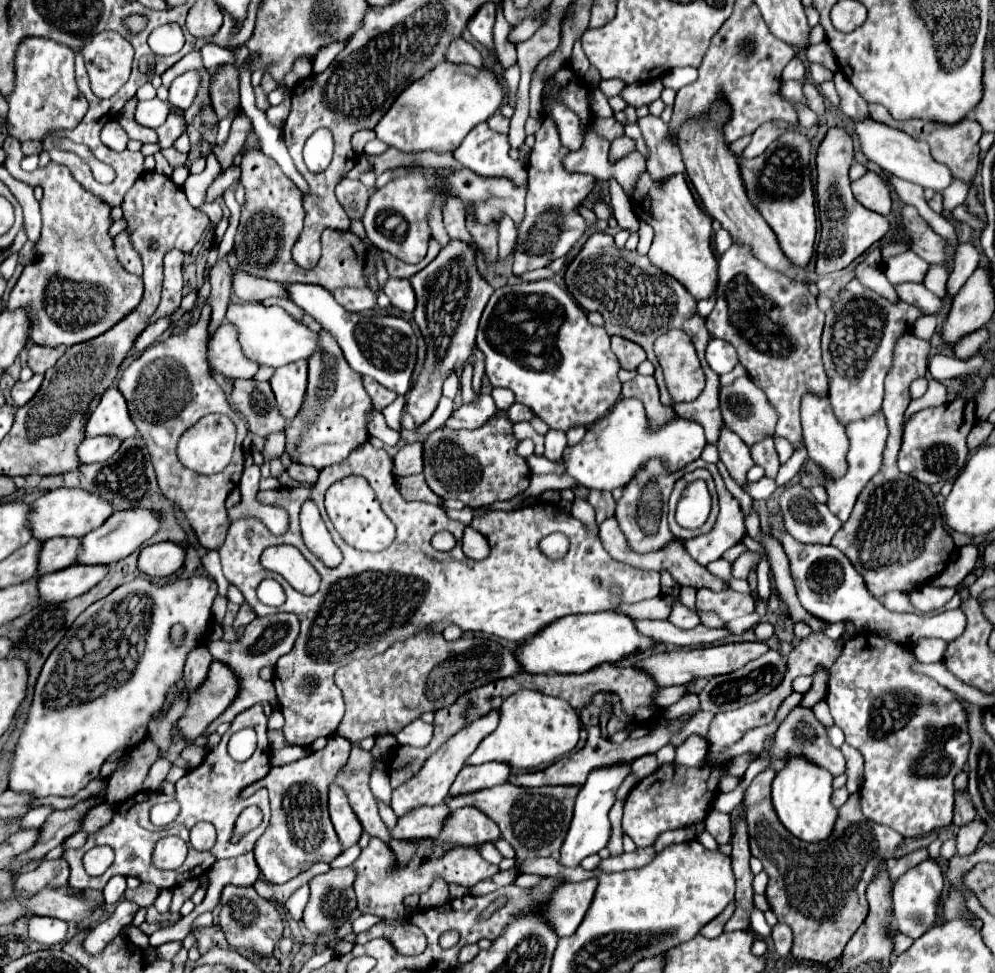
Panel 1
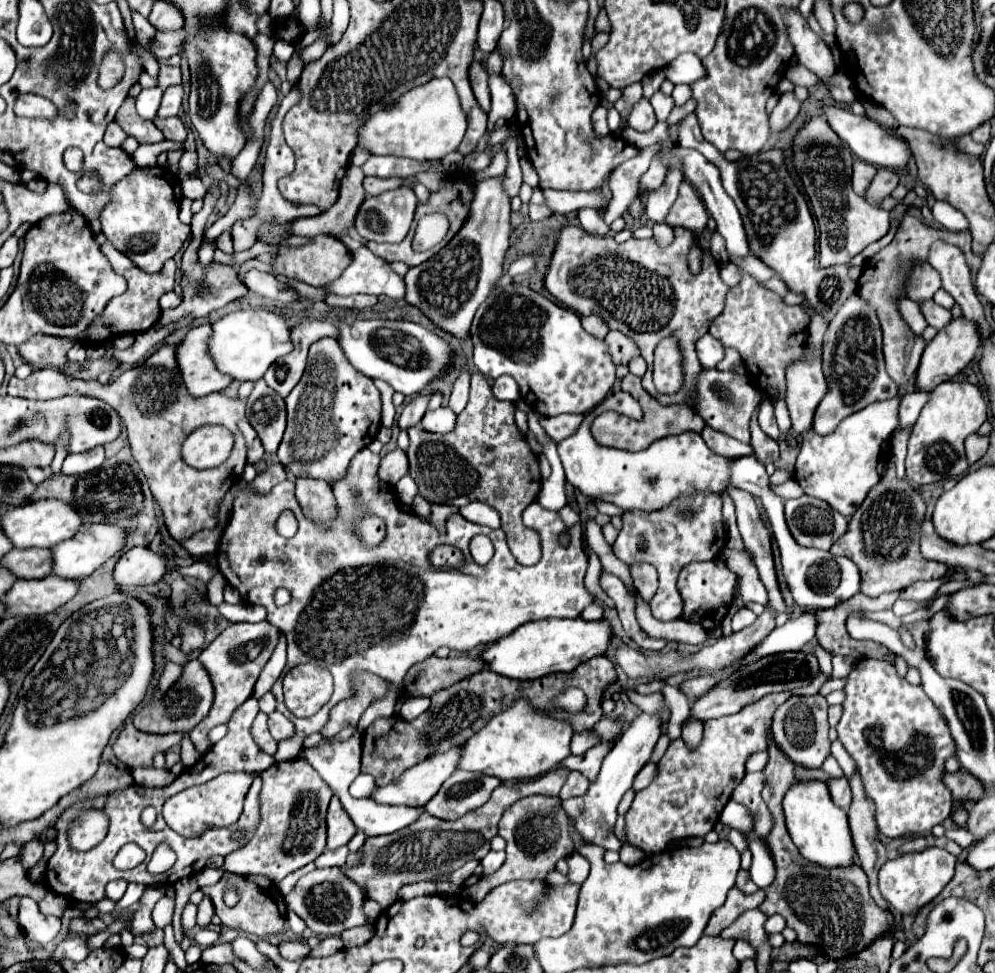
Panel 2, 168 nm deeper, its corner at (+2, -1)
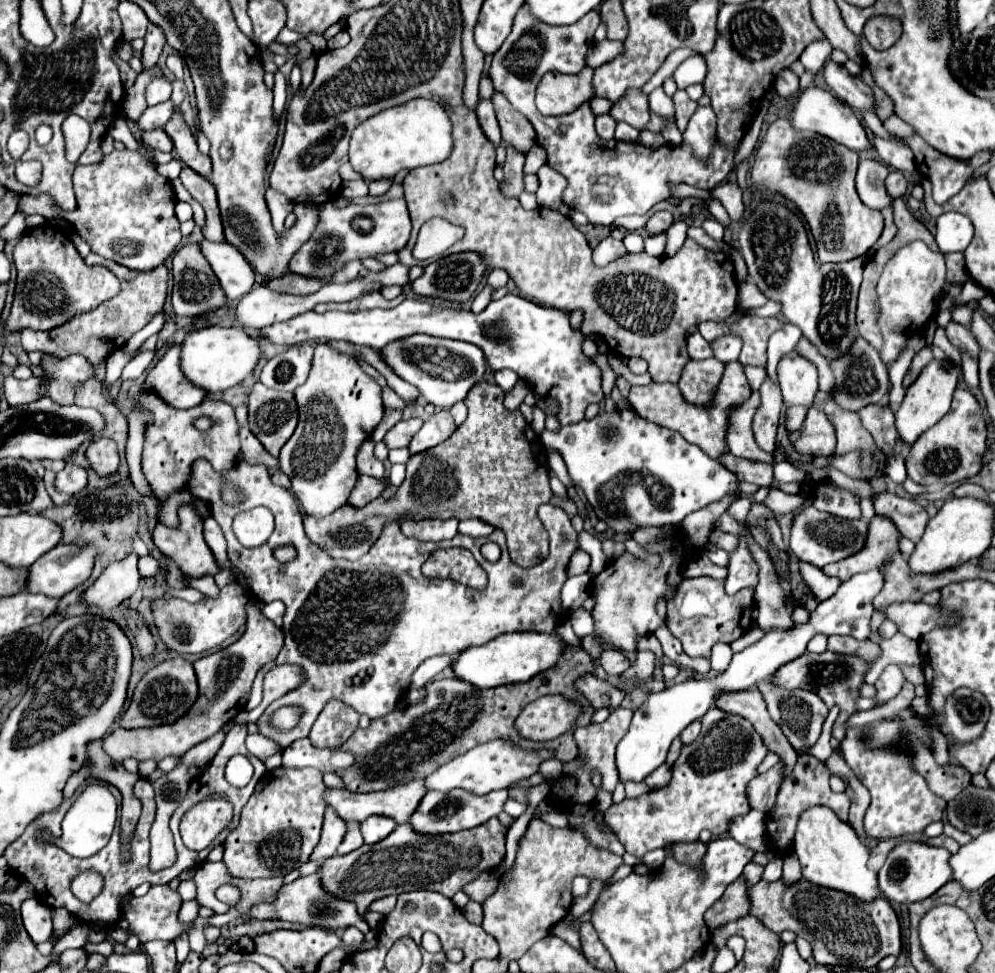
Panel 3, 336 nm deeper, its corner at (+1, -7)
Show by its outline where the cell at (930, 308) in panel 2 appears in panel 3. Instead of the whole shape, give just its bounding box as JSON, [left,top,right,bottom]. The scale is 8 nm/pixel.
[946,321,978,359]

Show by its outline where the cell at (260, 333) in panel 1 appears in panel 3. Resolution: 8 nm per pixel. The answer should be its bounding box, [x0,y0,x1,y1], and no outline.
[182,327,260,393]

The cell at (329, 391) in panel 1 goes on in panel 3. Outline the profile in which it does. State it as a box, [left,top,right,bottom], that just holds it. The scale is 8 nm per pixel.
[280,343,384,517]

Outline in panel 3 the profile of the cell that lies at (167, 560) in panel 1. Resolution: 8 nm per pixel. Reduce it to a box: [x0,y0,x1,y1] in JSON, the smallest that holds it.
[82,553,142,609]

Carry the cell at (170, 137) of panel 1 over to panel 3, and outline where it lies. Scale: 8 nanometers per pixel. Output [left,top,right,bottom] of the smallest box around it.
[164,113,212,175]

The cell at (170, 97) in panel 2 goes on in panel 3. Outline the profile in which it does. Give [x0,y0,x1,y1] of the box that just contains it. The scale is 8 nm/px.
[138,99,174,129]

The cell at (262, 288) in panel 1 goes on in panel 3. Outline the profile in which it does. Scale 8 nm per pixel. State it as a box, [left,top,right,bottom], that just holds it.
[172,243,228,319]

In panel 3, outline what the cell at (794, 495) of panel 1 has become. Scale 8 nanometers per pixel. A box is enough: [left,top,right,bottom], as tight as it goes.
[790,505,866,567]

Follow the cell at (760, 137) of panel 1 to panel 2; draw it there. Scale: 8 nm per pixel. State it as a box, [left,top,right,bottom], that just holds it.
[769,91,801,133]

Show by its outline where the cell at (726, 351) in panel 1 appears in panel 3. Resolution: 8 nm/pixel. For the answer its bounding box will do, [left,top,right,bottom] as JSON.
[688,333,712,361]

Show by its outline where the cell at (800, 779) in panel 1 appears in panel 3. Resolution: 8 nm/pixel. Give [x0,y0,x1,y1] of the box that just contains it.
[794,805,878,901]

